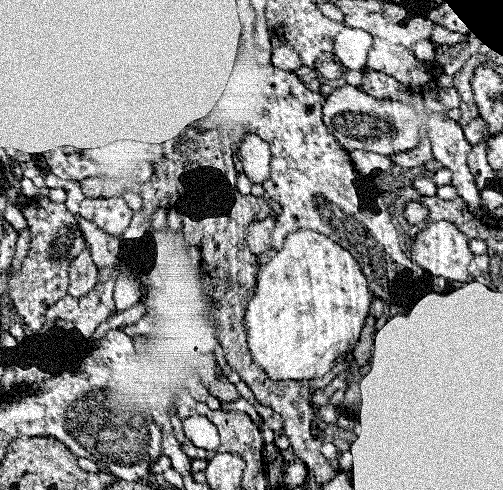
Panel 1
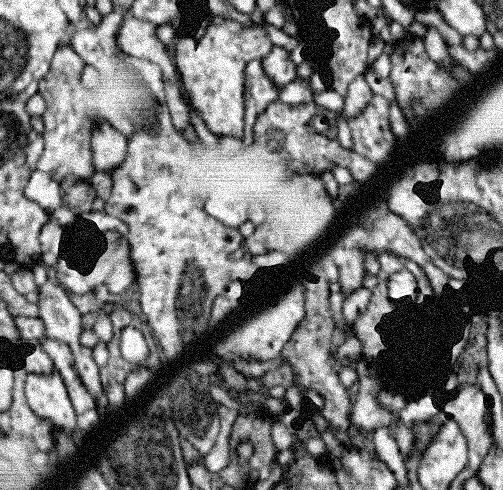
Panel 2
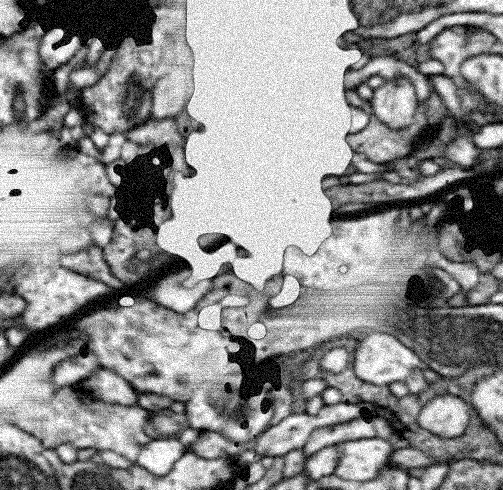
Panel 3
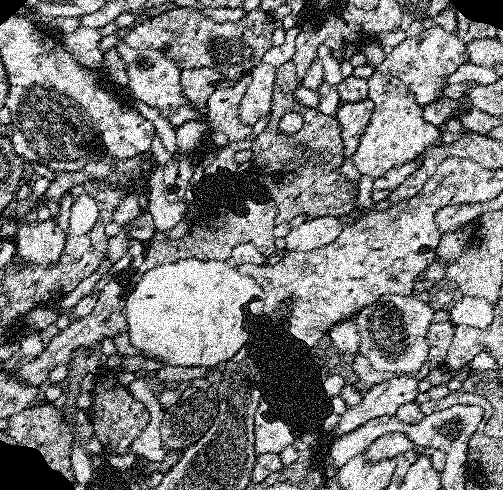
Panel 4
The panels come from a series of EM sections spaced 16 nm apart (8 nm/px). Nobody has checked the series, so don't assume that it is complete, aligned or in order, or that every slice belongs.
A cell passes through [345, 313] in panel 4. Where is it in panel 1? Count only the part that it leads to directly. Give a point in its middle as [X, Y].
[314, 185]

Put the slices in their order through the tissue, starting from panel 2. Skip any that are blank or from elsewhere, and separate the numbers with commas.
2, 3, 1, 4

